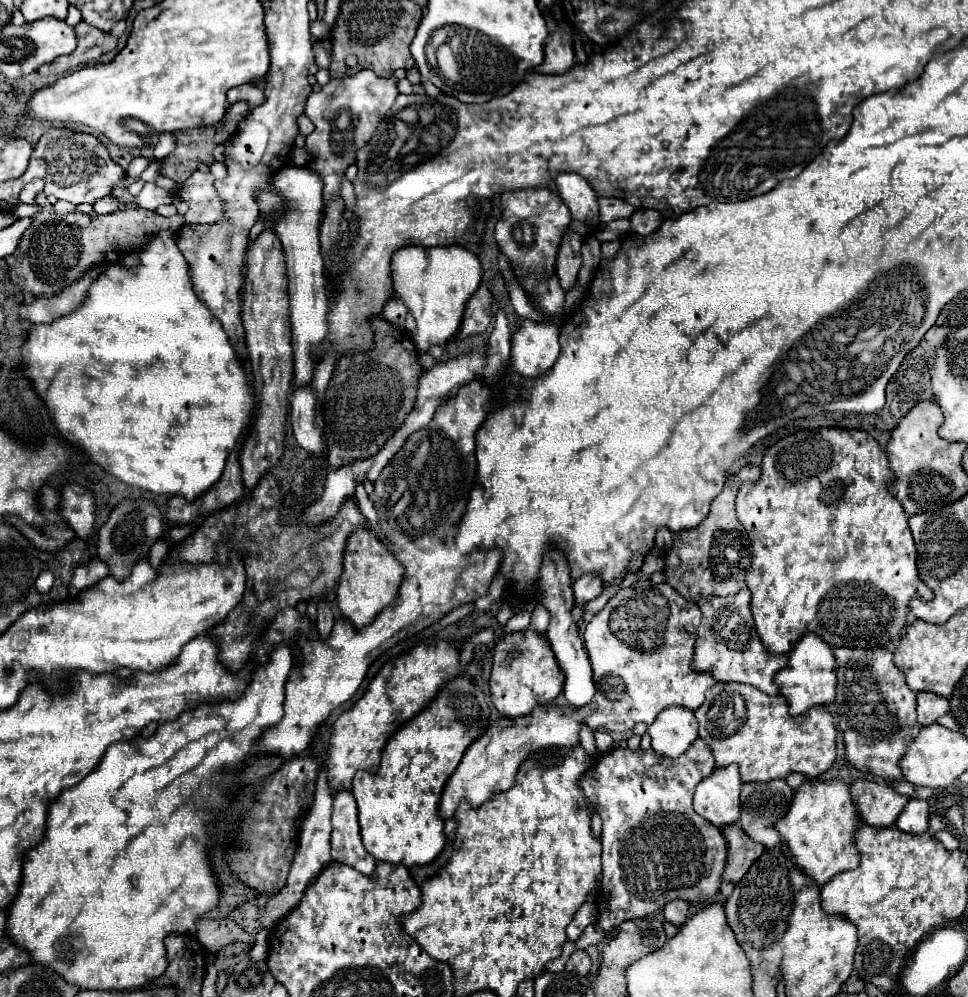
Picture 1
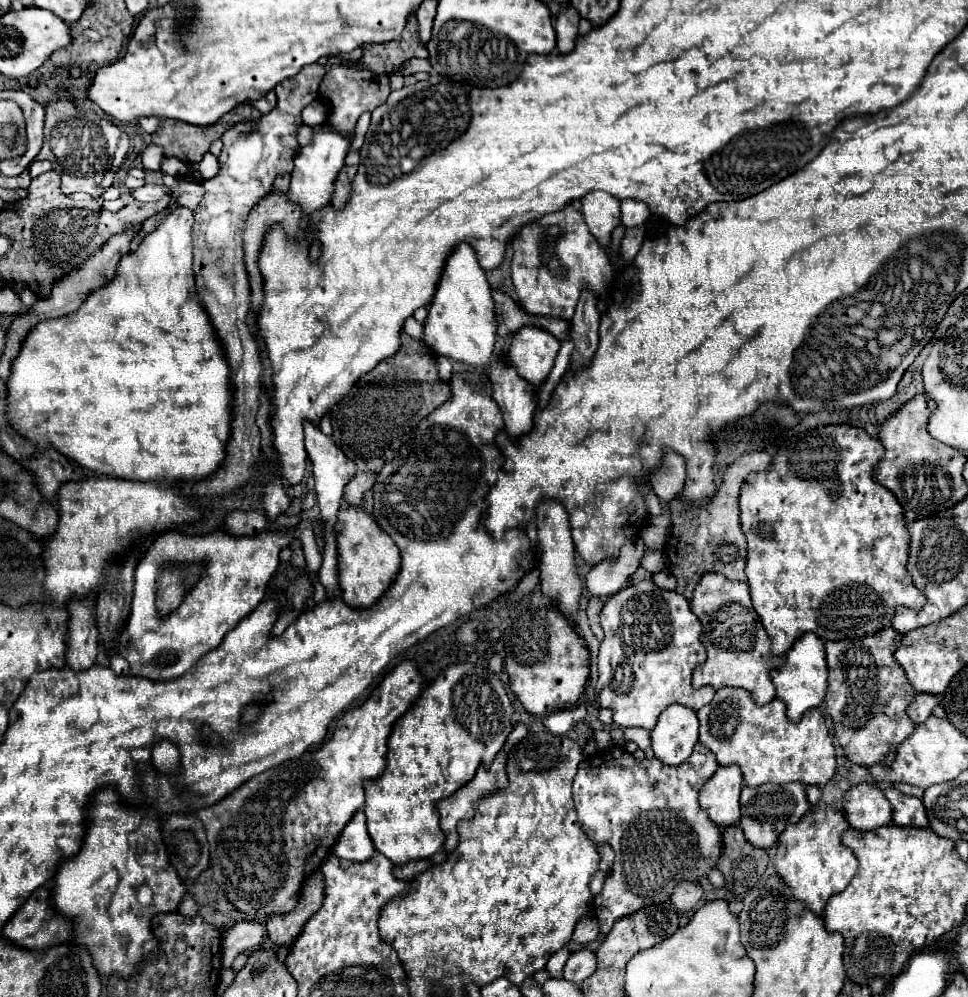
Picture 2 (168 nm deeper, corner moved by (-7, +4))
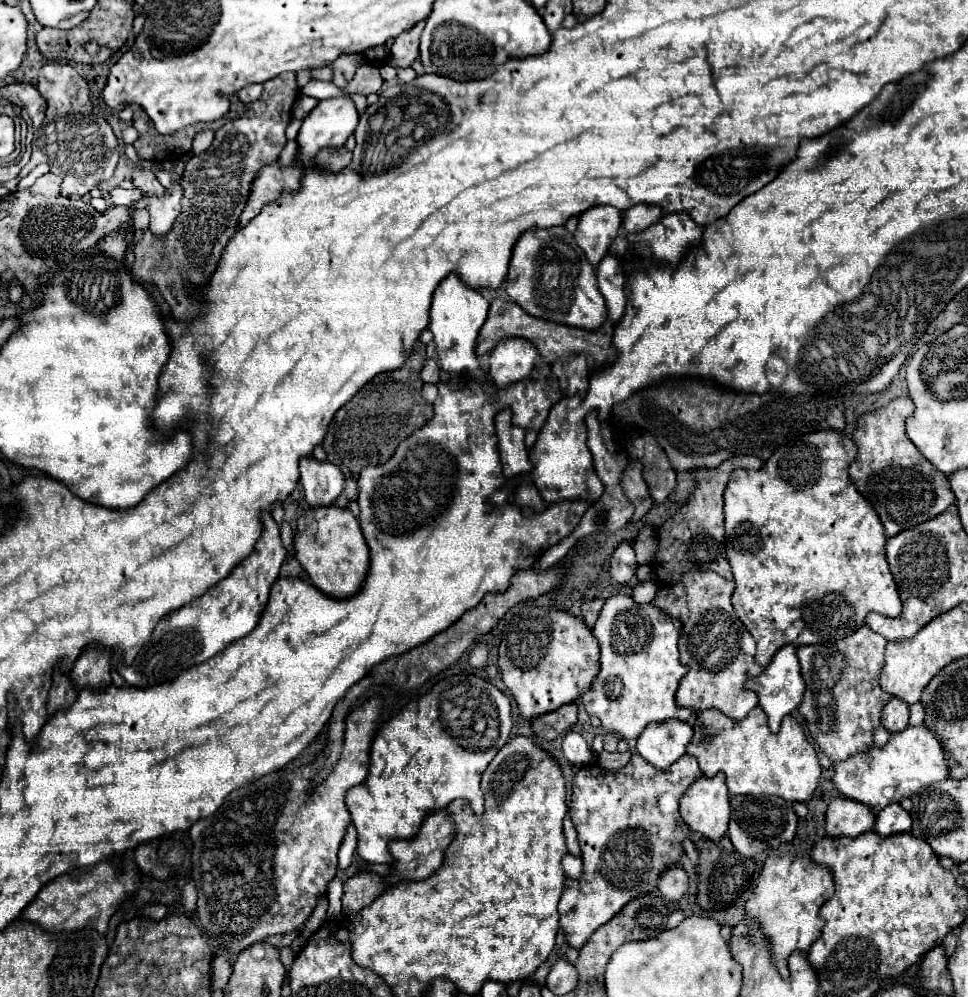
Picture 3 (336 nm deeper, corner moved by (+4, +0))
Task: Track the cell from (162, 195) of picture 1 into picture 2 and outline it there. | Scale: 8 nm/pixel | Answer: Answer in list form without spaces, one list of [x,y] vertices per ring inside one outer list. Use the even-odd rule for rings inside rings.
[[[145,184],[137,190],[133,190],[131,194],[135,200],[141,200],[141,202],[157,202],[167,194],[167,188],[159,186],[159,184]]]

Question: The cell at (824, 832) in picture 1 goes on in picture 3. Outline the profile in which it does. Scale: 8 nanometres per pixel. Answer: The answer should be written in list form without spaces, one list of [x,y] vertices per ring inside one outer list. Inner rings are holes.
[[[810,854],[768,856],[760,870],[758,882],[746,900],[746,916],[758,920],[764,936],[770,942],[772,962],[778,972],[788,978],[788,958],[792,952],[808,952],[820,938],[824,920],[818,918],[820,906],[834,894],[834,880],[828,868],[810,860]]]

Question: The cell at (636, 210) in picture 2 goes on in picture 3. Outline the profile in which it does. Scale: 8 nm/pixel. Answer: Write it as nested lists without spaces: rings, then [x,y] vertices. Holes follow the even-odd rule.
[[[636,204],[632,206],[628,212],[624,212],[624,230],[626,232],[640,232],[646,230],[648,226],[656,224],[662,216],[662,208],[654,206],[654,204]]]

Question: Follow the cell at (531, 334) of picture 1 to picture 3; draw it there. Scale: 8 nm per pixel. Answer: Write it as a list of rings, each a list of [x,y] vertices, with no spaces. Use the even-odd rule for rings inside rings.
[[[500,340],[500,344],[496,344],[496,348],[490,352],[488,372],[496,386],[508,386],[528,378],[536,358],[538,350],[528,340]]]

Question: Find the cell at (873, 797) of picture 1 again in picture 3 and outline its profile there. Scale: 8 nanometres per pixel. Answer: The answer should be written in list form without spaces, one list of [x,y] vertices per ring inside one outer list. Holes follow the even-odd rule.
[[[844,796],[832,798],[826,810],[826,836],[858,836],[872,830],[874,812],[856,800]]]

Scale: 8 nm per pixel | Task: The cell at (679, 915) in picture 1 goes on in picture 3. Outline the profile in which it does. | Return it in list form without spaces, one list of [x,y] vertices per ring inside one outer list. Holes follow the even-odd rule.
[[[674,864],[660,874],[658,890],[666,900],[680,900],[688,890],[688,876],[682,868],[682,864]]]

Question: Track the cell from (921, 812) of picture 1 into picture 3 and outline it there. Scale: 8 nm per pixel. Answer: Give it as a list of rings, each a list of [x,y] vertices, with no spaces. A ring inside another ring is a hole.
[[[888,804],[876,814],[874,832],[880,832],[880,836],[890,836],[900,832],[910,832],[910,826],[912,826],[910,814],[900,804]]]

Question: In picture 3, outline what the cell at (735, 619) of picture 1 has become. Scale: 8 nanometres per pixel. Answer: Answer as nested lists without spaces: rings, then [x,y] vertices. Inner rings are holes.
[[[684,572],[684,576],[676,584],[660,584],[652,604],[660,608],[664,614],[678,618],[682,622],[682,634],[678,640],[680,662],[688,664],[688,674],[682,678],[676,704],[682,708],[692,708],[696,712],[716,708],[732,720],[742,720],[748,712],[758,704],[754,692],[744,690],[744,682],[752,678],[754,672],[762,668],[754,664],[756,644],[748,634],[740,618],[736,616],[730,596],[734,590],[734,582],[718,576],[716,572]],[[714,658],[734,658],[732,662],[724,662],[718,672],[714,672]]]

